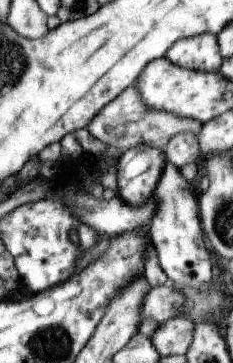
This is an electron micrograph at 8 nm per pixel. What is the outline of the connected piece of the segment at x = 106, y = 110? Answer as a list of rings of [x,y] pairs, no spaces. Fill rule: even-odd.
[[[135,86],[128,87],[120,96],[111,100],[85,128],[90,134],[105,145],[119,149],[121,152],[138,145],[148,145],[164,151],[169,140],[178,133],[193,132],[199,136],[202,124],[197,120],[177,117],[173,114],[152,110],[142,104],[139,92]]]

